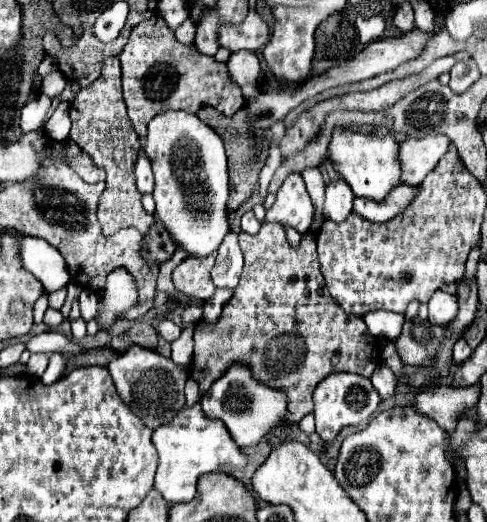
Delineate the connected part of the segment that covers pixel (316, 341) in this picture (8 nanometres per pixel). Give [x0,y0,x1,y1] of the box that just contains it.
[189,221,381,423]

